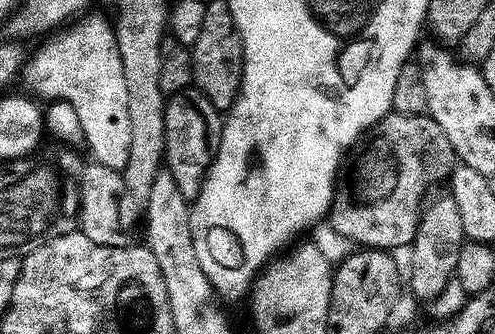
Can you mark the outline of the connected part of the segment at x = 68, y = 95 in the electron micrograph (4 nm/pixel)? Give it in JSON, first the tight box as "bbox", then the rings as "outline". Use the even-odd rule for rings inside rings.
{"bbox":[24,18,132,170],"outline":[[[86,18],[72,25],[59,29],[55,38],[25,63],[24,79],[38,90],[39,99],[72,104],[76,116],[80,116],[80,128],[84,128],[85,145],[94,153],[93,161],[123,170],[132,148],[132,120],[128,120],[128,87],[124,84],[114,27],[102,18]]]}

